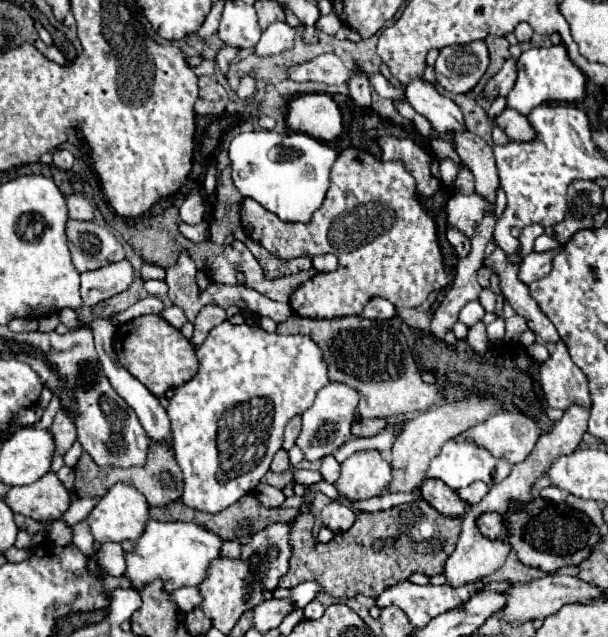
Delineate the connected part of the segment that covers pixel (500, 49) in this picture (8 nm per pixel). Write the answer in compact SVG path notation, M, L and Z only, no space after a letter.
M489 35L487 39L485 39L485 43L487 43L487 47L489 47L489 57L491 57L491 63L489 63L489 69L487 69L487 73L481 77L481 81L475 85L475 89L473 89L473 93L475 95L479 95L483 89L485 89L485 85L487 85L487 81L503 67L503 63L505 63L505 59L509 59L511 55L509 55L509 43L507 43L507 39L505 37L499 37L499 35Z

